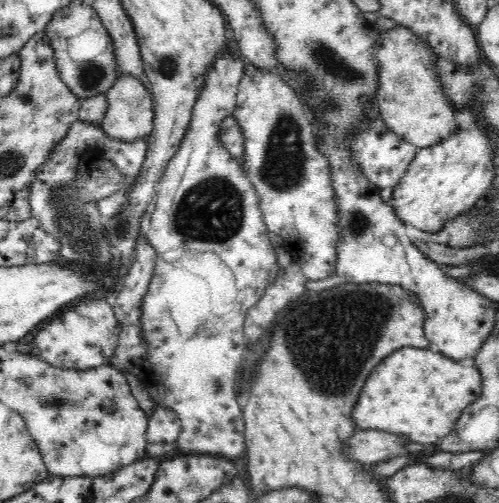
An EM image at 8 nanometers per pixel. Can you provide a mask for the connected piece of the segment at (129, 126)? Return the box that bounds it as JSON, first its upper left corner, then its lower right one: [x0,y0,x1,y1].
[100,74,154,142]

